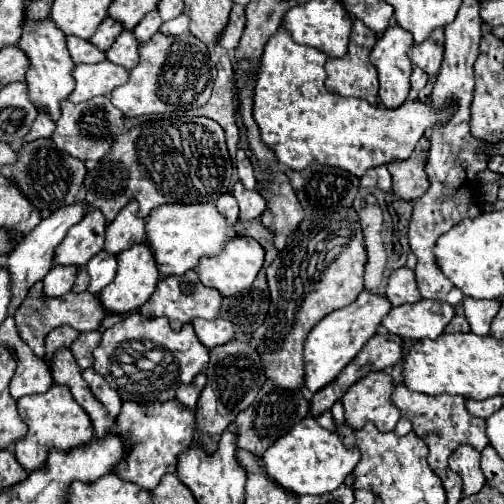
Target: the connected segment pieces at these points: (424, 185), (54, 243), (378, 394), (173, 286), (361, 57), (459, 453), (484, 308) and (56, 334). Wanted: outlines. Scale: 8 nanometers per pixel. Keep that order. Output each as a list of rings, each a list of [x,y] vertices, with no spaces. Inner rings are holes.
[[[422,139],[406,161],[388,165],[388,171],[392,175],[392,191],[402,201],[414,201],[426,193],[430,185],[428,175],[424,171],[428,149],[430,149],[430,141]]]
[[[82,201],[74,203],[74,205],[68,205],[68,207],[62,207],[60,211],[54,211],[48,219],[40,221],[38,227],[34,231],[30,231],[18,245],[16,249],[12,251],[12,255],[8,255],[8,273],[10,273],[10,291],[12,291],[12,299],[10,299],[10,305],[8,305],[8,315],[14,315],[16,309],[20,307],[20,303],[26,299],[30,287],[38,281],[44,279],[44,275],[52,269],[52,255],[54,255],[54,249],[58,247],[58,243],[64,239],[64,235],[68,233],[68,229],[72,225],[76,225],[82,215],[86,215],[86,207]]]
[[[372,371],[356,381],[340,399],[346,413],[346,425],[362,429],[366,421],[372,421],[380,431],[394,431],[400,411],[392,407],[392,389],[392,377],[384,371]]]
[[[186,271],[182,277],[168,277],[168,279],[158,281],[156,291],[152,293],[152,297],[138,311],[146,317],[164,315],[164,317],[168,317],[172,329],[180,329],[182,323],[188,323],[196,317],[202,317],[202,319],[218,317],[220,305],[222,305],[222,295],[212,287],[204,287],[196,273]]]
[[[356,19],[352,25],[348,53],[344,57],[326,61],[326,73],[328,73],[326,87],[342,97],[352,95],[352,97],[364,97],[368,103],[378,103],[378,71],[376,71],[376,67],[372,67],[372,63],[368,59],[374,43],[376,43],[376,33]]]
[[[458,447],[450,457],[450,469],[462,477],[462,491],[466,497],[478,493],[486,483],[480,469],[480,453],[476,453],[474,447]]]
[[[464,299],[462,301],[464,315],[470,323],[472,333],[476,335],[488,335],[490,333],[490,323],[496,317],[500,309],[500,301],[490,299],[490,301],[478,301],[478,299]]]
[[[58,327],[58,329],[50,331],[50,333],[46,335],[46,341],[44,341],[44,347],[46,347],[44,361],[50,365],[54,353],[56,353],[60,347],[70,347],[70,345],[76,341],[78,335],[80,335],[80,333],[72,331],[72,327]]]

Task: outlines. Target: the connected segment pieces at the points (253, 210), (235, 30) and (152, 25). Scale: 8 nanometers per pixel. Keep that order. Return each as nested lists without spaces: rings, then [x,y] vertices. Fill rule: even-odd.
[[[238,181],[234,185],[232,195],[236,197],[236,201],[240,205],[240,219],[242,221],[252,221],[252,219],[258,219],[262,215],[262,195],[258,191],[248,191]]]
[[[234,3],[232,13],[230,13],[230,19],[228,19],[228,25],[224,27],[224,31],[218,37],[218,45],[224,47],[224,49],[236,49],[238,43],[240,43],[240,35],[244,31],[244,23],[246,23],[244,7]]]
[[[150,11],[150,13],[146,13],[144,19],[134,27],[132,33],[134,33],[134,37],[142,43],[142,41],[148,41],[154,33],[158,33],[160,25],[162,25],[162,19],[160,19],[158,11]]]

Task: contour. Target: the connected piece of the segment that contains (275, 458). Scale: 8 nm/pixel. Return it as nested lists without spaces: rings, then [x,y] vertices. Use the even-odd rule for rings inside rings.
[[[308,417],[296,423],[292,431],[280,437],[272,447],[268,447],[268,451],[262,457],[268,477],[282,489],[292,491],[296,495],[306,495],[306,493],[324,495],[334,491],[354,471],[358,459],[360,453],[356,451],[356,447],[352,449],[344,447],[344,443],[336,433],[326,431],[324,427],[318,425],[316,419]]]

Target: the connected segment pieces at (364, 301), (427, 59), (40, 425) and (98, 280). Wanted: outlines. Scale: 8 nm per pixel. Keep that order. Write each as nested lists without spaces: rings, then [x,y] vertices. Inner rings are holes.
[[[362,291],[362,295],[348,307],[336,309],[322,317],[316,327],[306,337],[304,343],[304,387],[312,393],[320,391],[324,385],[332,383],[336,375],[354,359],[354,355],[366,345],[366,341],[376,333],[376,327],[382,323],[382,317],[390,311],[390,303],[382,299],[382,295],[370,295]]]
[[[440,27],[432,31],[432,35],[424,39],[424,43],[418,43],[408,51],[410,61],[432,77],[438,75],[440,71],[442,53],[444,53],[444,31]]]
[[[54,383],[46,393],[40,395],[28,395],[18,399],[18,413],[28,425],[28,433],[20,439],[20,443],[14,445],[16,459],[20,465],[24,465],[30,473],[38,471],[46,465],[50,449],[58,451],[72,451],[76,447],[84,447],[94,439],[92,421],[86,415],[86,411],[74,401],[70,389],[66,385]]]
[[[102,251],[100,255],[96,255],[96,259],[90,259],[86,269],[88,269],[88,275],[90,275],[90,285],[88,285],[86,291],[92,293],[92,295],[98,295],[102,291],[102,287],[106,287],[114,279],[116,257]]]

